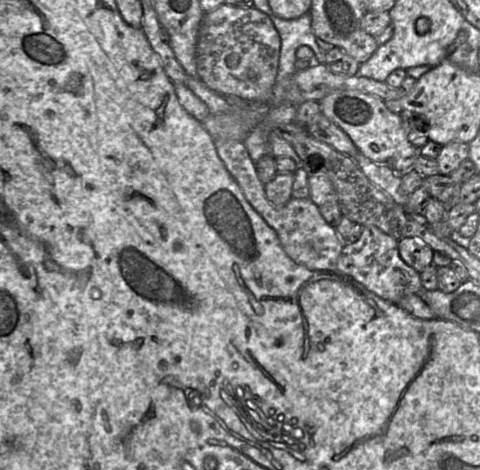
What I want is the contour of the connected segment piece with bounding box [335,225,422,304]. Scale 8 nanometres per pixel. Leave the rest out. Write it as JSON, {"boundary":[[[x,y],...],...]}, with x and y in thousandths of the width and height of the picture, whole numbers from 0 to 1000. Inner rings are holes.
{"boundary":[[[777,479],[756,481],[742,515],[717,519],[698,577],[731,589],[792,634],[825,647],[840,630],[879,615],[875,581],[831,540],[829,511]]]}

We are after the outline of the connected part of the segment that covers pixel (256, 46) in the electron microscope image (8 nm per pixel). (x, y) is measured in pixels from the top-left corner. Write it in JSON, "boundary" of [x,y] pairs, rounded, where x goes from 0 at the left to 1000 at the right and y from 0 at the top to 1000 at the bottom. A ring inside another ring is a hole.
{"boundary":[[[465,6],[425,28],[408,109],[413,166],[465,204],[494,204],[565,226],[583,94],[581,70],[552,28],[529,15],[506,19]]]}

